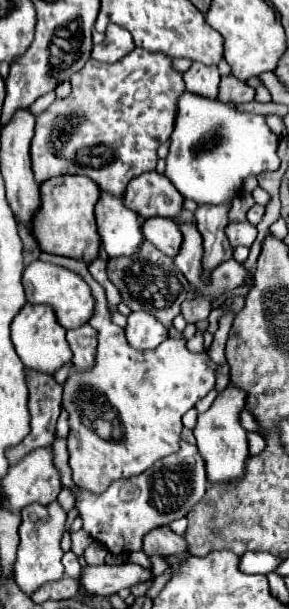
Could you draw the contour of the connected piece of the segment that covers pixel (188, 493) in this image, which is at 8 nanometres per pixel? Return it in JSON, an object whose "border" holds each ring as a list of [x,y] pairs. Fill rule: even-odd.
{"border":[[[179,441],[177,453],[163,457],[157,461],[157,465],[149,467],[137,477],[115,481],[103,495],[93,495],[85,489],[77,489],[75,507],[83,519],[83,529],[95,541],[103,543],[115,555],[127,555],[141,551],[143,535],[151,529],[185,517],[205,493],[205,489],[205,463],[201,461],[197,447]]]}

